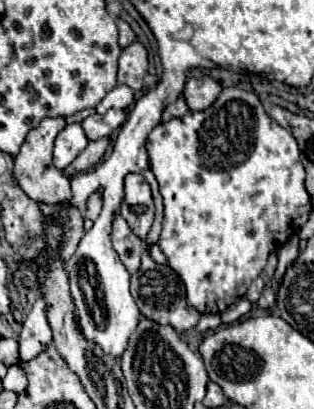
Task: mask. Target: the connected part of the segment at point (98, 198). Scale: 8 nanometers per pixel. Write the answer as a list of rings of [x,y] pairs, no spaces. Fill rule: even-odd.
[[[99,189],[93,193],[93,197],[88,199],[87,208],[84,212],[84,217],[95,221],[102,209],[102,193],[103,190]]]

